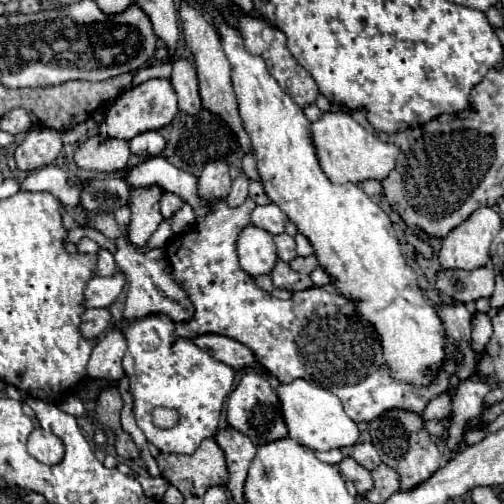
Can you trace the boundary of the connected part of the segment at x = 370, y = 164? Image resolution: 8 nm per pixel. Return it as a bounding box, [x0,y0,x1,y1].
[310,110,400,184]

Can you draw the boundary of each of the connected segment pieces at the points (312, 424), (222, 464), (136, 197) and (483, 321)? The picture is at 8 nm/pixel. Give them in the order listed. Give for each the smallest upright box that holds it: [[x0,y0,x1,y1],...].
[[276,378,360,450],[156,438,228,496],[128,184,164,246],[472,312,492,352]]

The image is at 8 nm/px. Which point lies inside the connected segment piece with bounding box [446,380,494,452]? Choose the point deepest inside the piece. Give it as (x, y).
(469, 399)

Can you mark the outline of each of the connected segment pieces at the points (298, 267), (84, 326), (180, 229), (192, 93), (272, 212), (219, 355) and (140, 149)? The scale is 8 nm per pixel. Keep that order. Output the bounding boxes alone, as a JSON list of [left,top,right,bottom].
[[290,256,318,274],[80,308,112,338],[171,204,196,235],[170,58,202,114],[250,204,284,234],[192,334,256,370],[130,130,166,156]]

